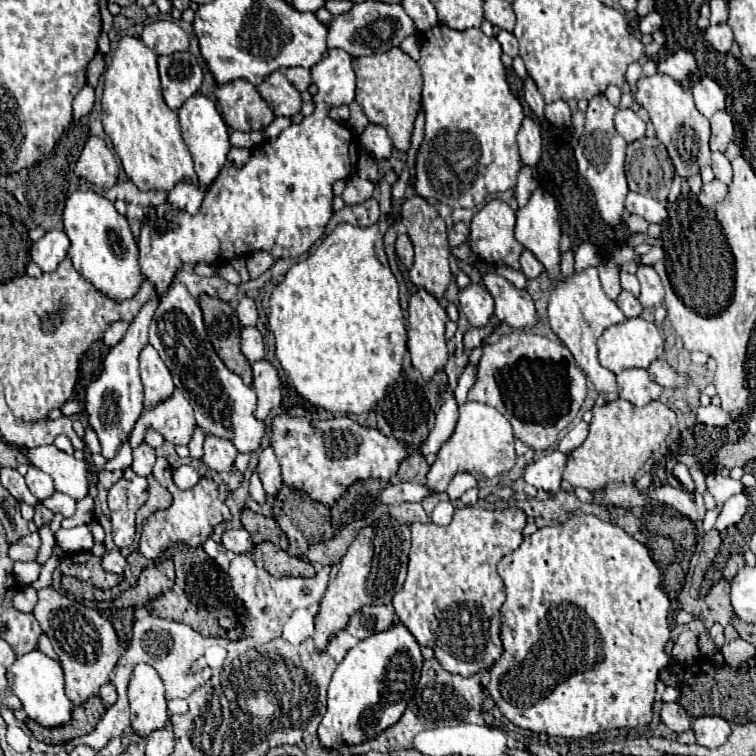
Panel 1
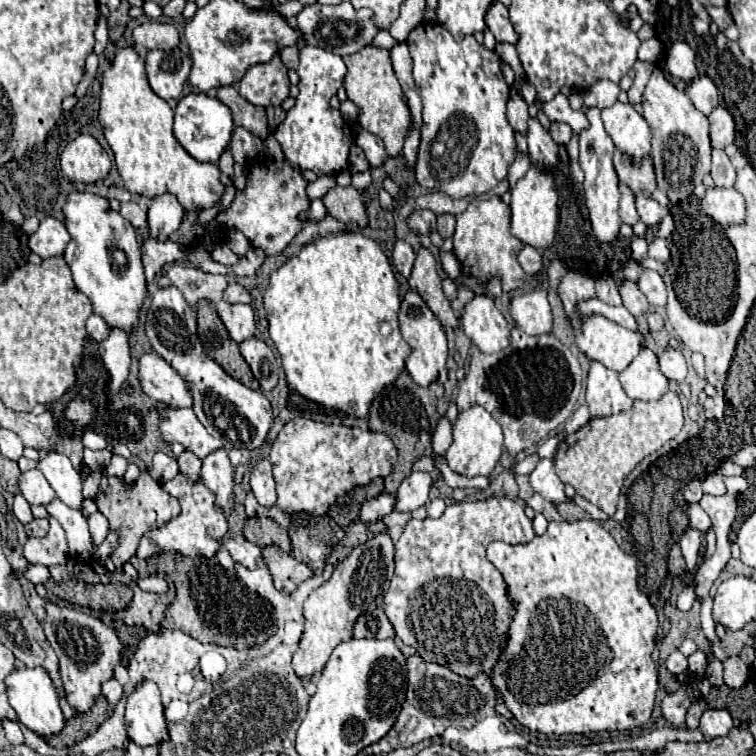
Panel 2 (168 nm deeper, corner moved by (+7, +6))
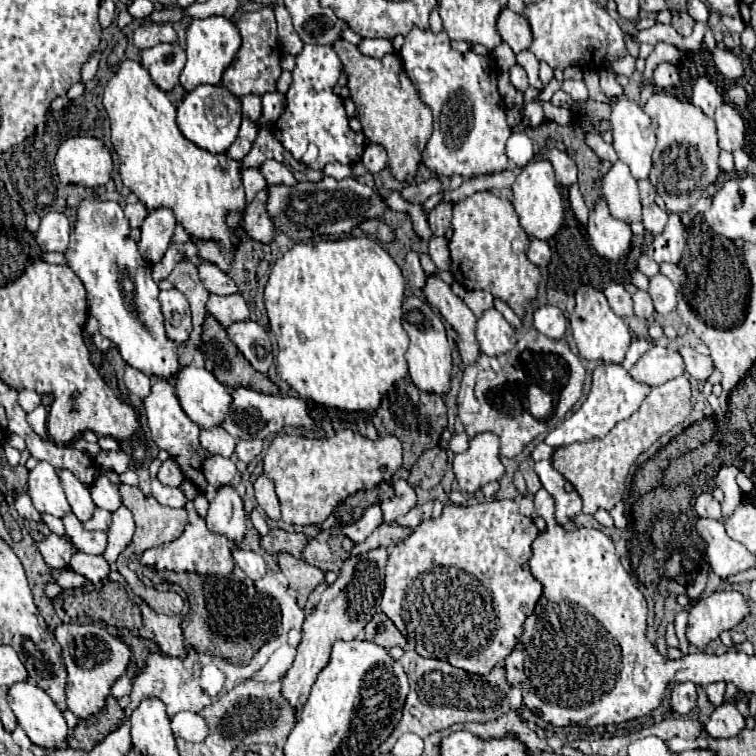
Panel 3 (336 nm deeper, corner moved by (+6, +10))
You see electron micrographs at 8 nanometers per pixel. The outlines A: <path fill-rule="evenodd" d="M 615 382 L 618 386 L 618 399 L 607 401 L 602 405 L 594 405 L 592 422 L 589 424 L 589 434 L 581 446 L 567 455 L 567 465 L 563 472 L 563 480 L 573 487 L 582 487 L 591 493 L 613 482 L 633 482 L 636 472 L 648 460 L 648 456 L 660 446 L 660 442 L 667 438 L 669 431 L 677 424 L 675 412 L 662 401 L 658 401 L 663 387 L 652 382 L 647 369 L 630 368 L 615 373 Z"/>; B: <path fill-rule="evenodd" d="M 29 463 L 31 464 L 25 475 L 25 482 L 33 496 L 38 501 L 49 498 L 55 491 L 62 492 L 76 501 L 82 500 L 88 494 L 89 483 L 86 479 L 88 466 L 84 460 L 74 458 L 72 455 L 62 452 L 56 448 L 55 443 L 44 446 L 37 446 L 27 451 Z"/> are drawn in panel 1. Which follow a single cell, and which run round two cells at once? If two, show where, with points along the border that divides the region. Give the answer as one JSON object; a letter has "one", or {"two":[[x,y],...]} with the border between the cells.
{"A":{"two":[[618,399],[623,399],[638,406],[642,406],[649,401],[657,401]]},"B":{"two":[[31,465],[39,467],[51,477],[55,490]]}}

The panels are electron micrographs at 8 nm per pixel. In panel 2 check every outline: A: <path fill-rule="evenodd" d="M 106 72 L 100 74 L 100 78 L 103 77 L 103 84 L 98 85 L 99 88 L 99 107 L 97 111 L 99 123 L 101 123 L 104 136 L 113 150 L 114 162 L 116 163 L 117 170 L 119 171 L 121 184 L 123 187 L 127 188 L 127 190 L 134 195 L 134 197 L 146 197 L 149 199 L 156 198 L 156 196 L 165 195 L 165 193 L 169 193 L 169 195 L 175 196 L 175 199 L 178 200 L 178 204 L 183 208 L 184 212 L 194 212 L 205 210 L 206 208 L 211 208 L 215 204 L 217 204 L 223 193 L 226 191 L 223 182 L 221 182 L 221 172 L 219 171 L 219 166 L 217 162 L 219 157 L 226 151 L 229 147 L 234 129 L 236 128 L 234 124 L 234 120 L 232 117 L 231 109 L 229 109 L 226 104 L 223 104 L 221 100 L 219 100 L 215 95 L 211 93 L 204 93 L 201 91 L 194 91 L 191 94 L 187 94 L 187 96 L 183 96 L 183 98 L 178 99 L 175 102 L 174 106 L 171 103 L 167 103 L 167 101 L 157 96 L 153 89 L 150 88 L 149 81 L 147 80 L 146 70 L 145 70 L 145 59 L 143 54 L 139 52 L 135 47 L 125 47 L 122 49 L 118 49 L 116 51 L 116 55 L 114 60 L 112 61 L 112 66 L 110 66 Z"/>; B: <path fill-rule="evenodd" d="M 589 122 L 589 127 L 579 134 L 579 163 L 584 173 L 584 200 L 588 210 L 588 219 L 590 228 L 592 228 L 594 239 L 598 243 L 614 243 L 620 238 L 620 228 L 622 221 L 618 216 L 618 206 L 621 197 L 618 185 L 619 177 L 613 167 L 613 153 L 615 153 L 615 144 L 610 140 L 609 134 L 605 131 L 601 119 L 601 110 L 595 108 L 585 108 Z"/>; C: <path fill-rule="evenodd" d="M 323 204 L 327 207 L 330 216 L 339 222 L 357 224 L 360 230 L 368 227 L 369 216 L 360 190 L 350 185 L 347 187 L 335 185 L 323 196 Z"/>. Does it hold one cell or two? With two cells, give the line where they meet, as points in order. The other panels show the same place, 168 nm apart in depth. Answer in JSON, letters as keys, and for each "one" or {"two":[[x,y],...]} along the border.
{"A":{"two":[[173,106],[174,137],[199,161],[216,163]]},"B":"one","C":"one"}

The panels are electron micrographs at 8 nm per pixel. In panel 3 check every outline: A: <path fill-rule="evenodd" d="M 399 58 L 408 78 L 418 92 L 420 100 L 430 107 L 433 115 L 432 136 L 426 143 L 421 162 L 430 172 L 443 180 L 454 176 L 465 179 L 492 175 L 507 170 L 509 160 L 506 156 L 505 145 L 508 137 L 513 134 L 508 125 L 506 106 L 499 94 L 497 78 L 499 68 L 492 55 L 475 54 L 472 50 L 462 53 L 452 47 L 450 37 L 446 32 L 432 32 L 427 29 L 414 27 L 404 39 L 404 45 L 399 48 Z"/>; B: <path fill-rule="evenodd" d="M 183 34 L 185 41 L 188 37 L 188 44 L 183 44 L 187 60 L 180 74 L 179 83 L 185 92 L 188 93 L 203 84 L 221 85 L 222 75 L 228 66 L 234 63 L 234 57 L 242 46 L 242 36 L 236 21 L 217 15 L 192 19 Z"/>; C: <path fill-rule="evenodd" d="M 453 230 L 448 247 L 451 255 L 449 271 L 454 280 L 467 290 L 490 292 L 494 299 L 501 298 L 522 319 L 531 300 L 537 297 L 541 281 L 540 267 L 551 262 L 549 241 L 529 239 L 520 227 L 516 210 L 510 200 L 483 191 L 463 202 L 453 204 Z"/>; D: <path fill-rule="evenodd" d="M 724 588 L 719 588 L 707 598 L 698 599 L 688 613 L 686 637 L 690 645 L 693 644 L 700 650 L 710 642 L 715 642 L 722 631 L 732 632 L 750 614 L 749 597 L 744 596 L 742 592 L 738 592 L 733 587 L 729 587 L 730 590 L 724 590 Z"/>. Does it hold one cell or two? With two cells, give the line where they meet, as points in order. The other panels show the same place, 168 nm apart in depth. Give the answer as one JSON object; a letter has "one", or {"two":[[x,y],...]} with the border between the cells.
{"A":"one","B":"one","C":{"two":[[530,239],[526,256],[539,267]]},"D":"one"}

